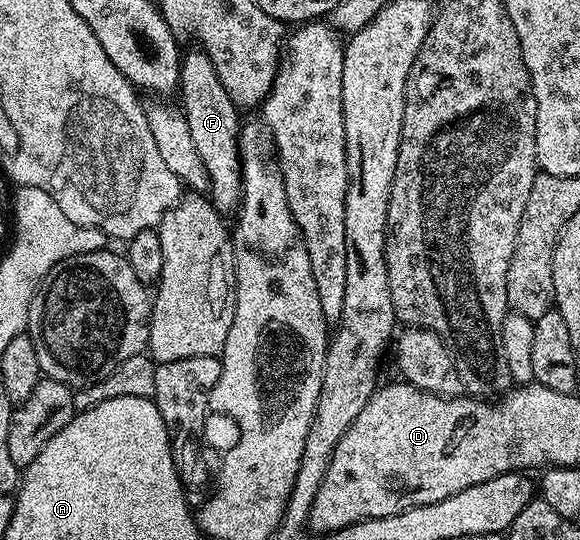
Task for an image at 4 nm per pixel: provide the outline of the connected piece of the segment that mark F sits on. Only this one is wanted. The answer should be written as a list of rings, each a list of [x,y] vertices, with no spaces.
[[[202,50],[184,51],[179,62],[178,103],[189,122],[189,138],[205,162],[205,174],[209,174],[209,199],[220,214],[234,213],[243,196],[243,159],[239,156],[240,109],[225,94],[225,86],[217,78],[213,62]]]

